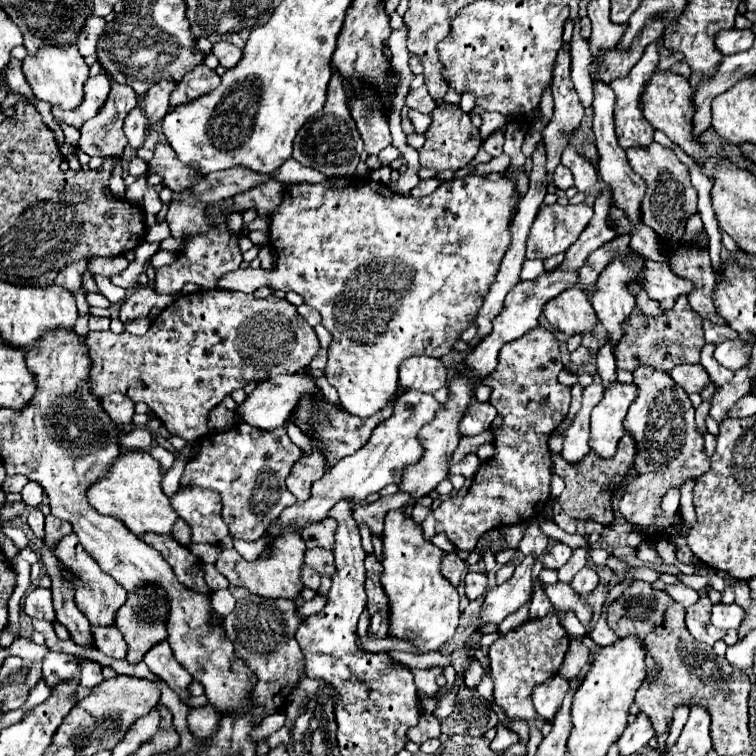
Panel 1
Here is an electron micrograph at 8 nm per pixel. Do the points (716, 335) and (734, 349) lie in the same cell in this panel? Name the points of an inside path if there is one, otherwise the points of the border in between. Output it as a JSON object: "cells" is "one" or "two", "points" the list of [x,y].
{"cells":"two","points":[[716,346],[718,346],[718,344],[722,344],[722,342],[734,340],[734,338],[739,337]]}

